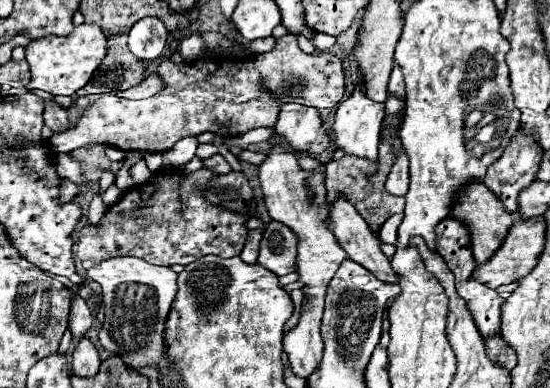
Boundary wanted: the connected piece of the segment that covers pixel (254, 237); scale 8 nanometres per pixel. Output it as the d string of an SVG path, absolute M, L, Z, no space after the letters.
M258 228L258 230L250 230L248 232L248 238L246 238L246 244L244 244L244 250L240 254L240 258L248 264L256 262L258 258L258 244L260 244L260 238L262 238L262 232L264 228Z

